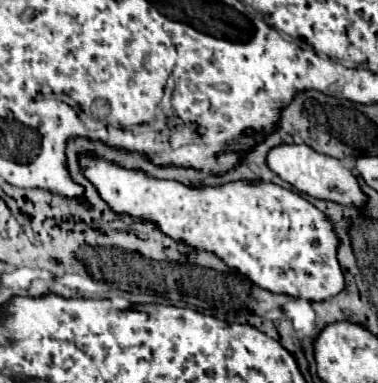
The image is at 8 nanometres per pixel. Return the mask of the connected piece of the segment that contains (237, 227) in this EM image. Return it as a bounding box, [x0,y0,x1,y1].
[79,153,343,303]

